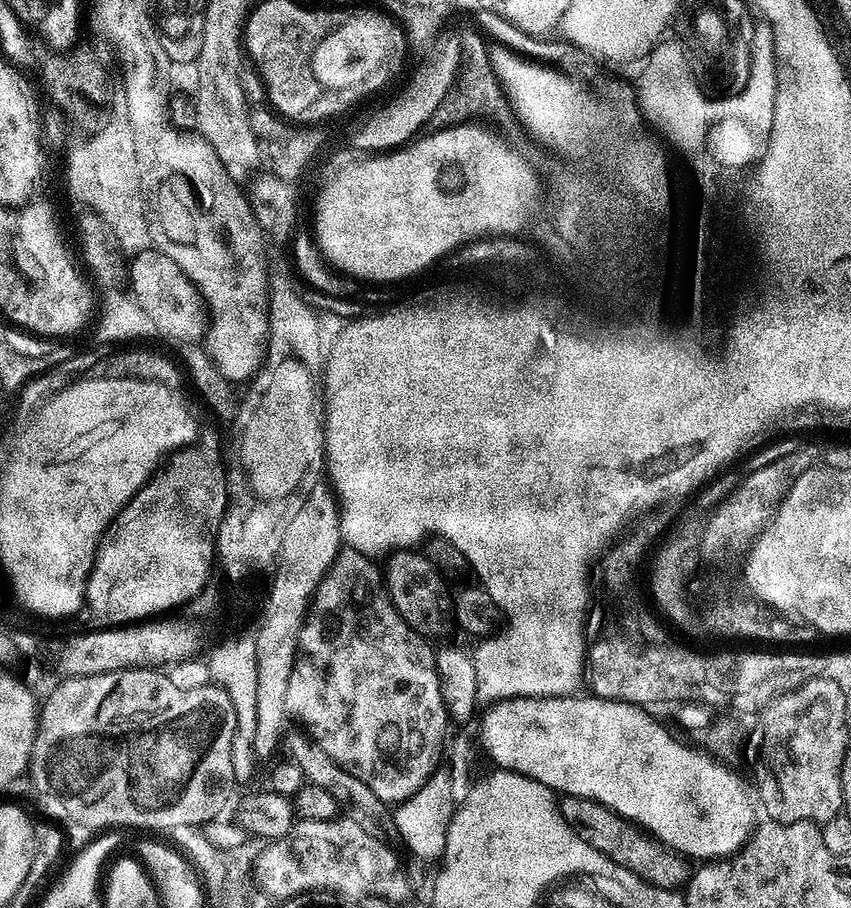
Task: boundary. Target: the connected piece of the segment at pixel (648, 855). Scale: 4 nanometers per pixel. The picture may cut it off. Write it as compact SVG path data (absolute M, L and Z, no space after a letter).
M561 795L558 807L561 818L572 827L574 834L578 834L582 842L594 846L594 850L606 854L614 863L643 876L645 880L660 888L680 890L687 885L690 879L689 861L673 848L667 848L660 840L654 839L644 829L621 818L618 813L581 796Z

